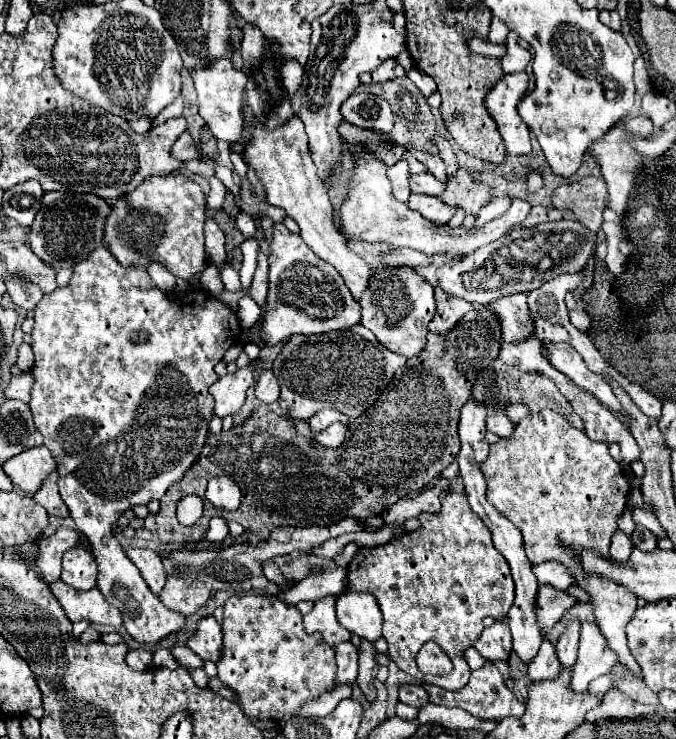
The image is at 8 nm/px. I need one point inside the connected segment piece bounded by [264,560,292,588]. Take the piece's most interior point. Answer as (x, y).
(272, 572)

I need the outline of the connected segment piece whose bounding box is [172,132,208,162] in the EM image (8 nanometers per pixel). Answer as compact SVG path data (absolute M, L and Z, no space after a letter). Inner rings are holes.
M184 132L184 134L176 140L176 144L174 144L174 148L172 148L172 156L174 156L176 160L180 160L180 162L186 162L186 160L208 160L208 158L204 158L204 156L200 154L198 144L192 140L192 136L190 136L188 132Z

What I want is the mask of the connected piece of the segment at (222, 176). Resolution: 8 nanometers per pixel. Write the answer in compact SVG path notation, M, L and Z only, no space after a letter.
M216 166L216 176L218 176L218 180L222 180L226 186L228 186L228 190L232 190L234 192L234 198L236 198L236 204L238 204L238 186L234 184L234 178L232 178L232 170L230 168L224 168L224 166Z

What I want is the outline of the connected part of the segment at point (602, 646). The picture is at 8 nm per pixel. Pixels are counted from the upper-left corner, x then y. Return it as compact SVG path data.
M582 622L582 636L578 660L574 664L572 674L572 688L576 692L584 692L594 678L606 674L616 662L618 656L608 648L608 640L602 636L600 626L594 622Z

